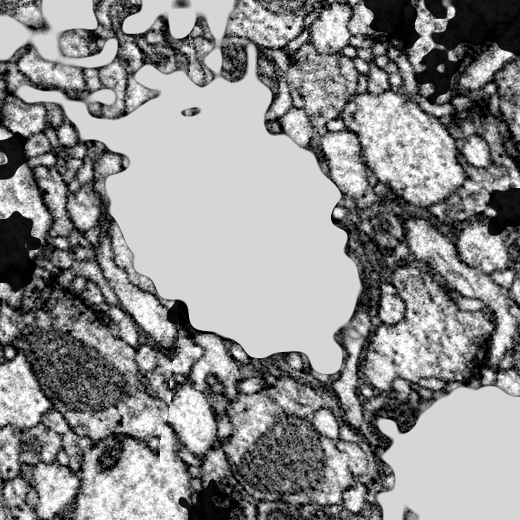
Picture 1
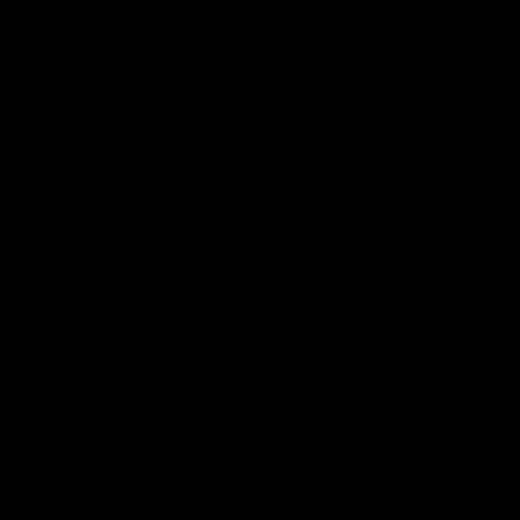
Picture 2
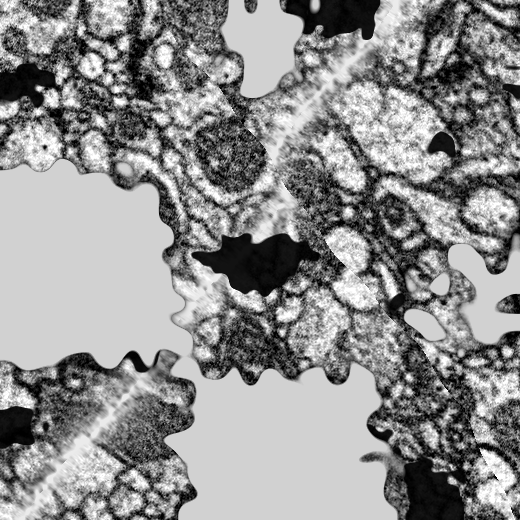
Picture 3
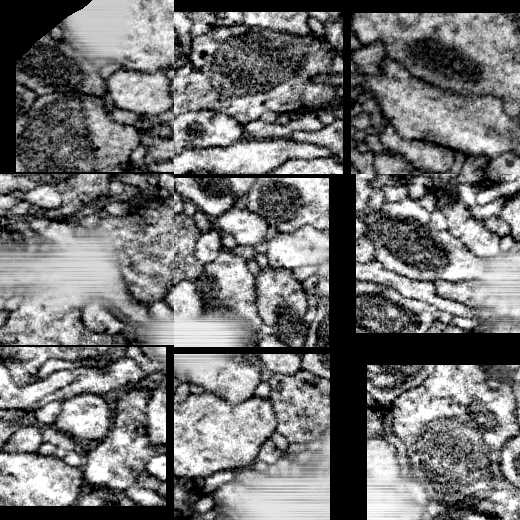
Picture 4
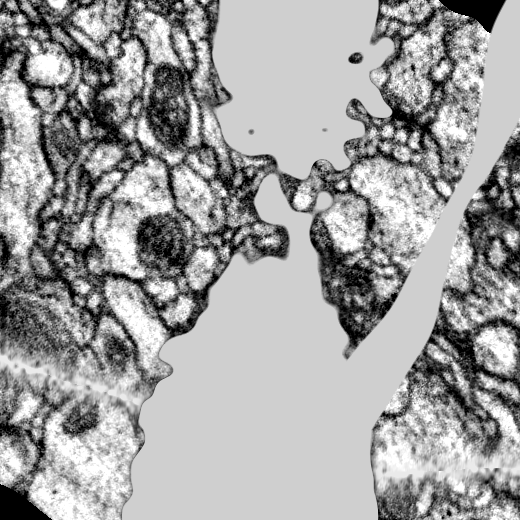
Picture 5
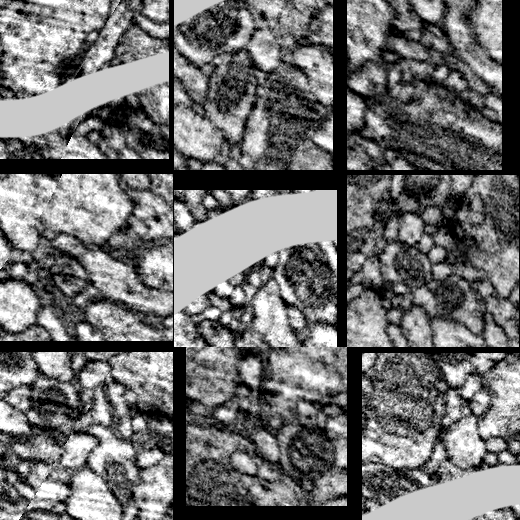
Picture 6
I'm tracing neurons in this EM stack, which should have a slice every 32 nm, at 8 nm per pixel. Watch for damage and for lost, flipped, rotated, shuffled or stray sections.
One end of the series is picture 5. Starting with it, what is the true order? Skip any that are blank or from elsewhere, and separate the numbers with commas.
5, 4, 1, 6, 3

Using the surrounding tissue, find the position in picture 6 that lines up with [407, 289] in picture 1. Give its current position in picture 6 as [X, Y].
[103, 322]

